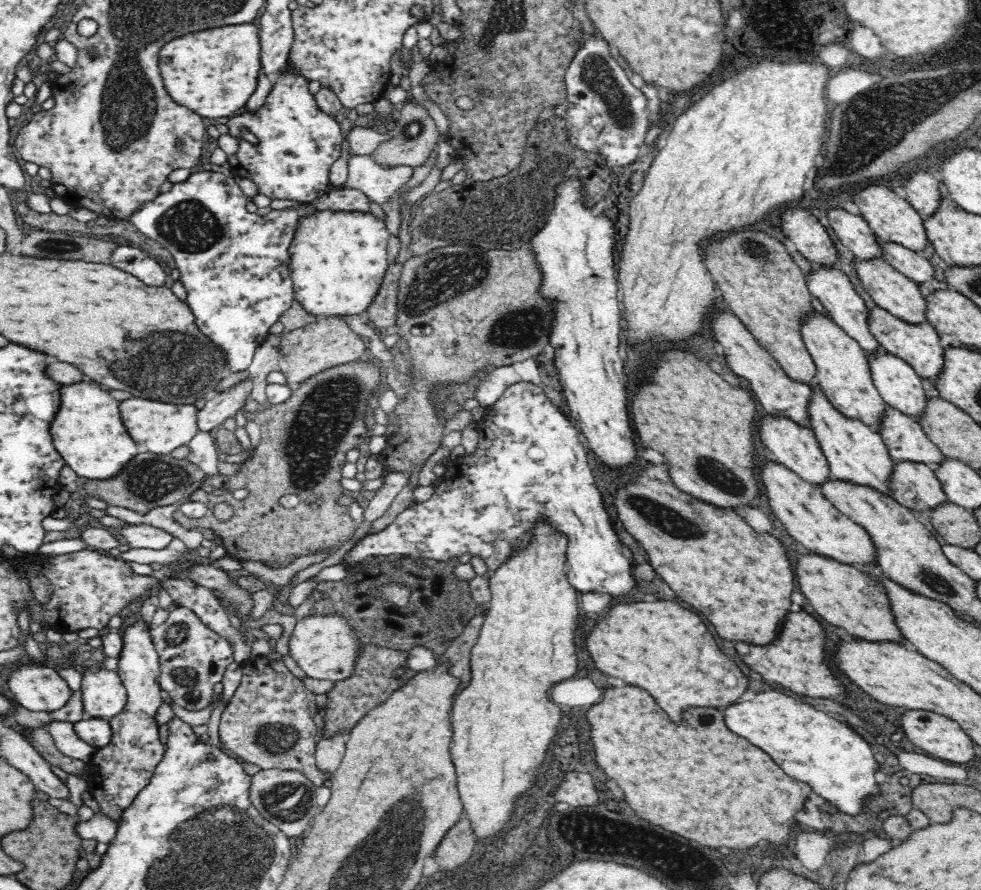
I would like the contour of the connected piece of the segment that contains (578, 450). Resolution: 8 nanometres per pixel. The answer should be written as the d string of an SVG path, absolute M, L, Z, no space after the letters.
M518 381L516 384L511 384L506 387L503 395L498 400L488 407L488 418L484 418L476 422L478 425L478 446L472 454L465 454L454 460L450 460L450 465L446 466L446 473L443 477L438 478L435 483L434 493L431 498L420 504L409 505L402 513L396 516L394 522L388 525L380 532L366 535L358 543L356 543L351 550L349 550L343 556L343 564L350 566L356 565L358 562L363 562L370 556L390 556L390 555L408 555L416 556L417 558L430 558L434 560L449 560L450 558L459 558L462 554L470 554L470 556L481 556L486 563L487 570L493 573L498 570L498 566L502 566L506 560L514 554L514 550L520 546L522 540L528 540L530 538L530 530L532 526L540 520L545 518L547 524L553 526L557 532L561 532L567 539L567 564L568 572L567 579L569 583L576 588L579 592L604 592L604 594L610 594L610 596L624 596L624 594L630 594L636 586L636 580L632 578L632 568L634 566L634 556L632 552L626 548L626 545L622 546L621 541L616 535L612 527L612 521L610 516L604 507L602 501L602 494L598 487L596 487L596 481L592 476L592 469L588 463L588 456L586 455L586 448L580 442L578 435L581 433L574 421L568 419L558 406L554 405L554 402L546 396L544 390L532 384L530 381Z

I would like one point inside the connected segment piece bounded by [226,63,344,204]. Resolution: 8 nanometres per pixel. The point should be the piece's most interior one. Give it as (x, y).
(297, 143)

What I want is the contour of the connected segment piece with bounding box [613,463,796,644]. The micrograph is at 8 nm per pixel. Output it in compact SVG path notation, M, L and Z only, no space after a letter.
M648 463L632 480L622 482L613 504L624 528L650 554L648 560L662 580L684 602L700 610L722 638L768 644L778 636L784 616L790 610L790 594L796 586L792 564L776 537L756 532L734 509L715 507L680 490L670 479L667 463Z

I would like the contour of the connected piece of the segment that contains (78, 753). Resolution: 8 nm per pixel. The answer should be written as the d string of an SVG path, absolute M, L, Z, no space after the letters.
M54 721L48 725L48 729L62 754L90 762L96 748L78 738L72 722Z

